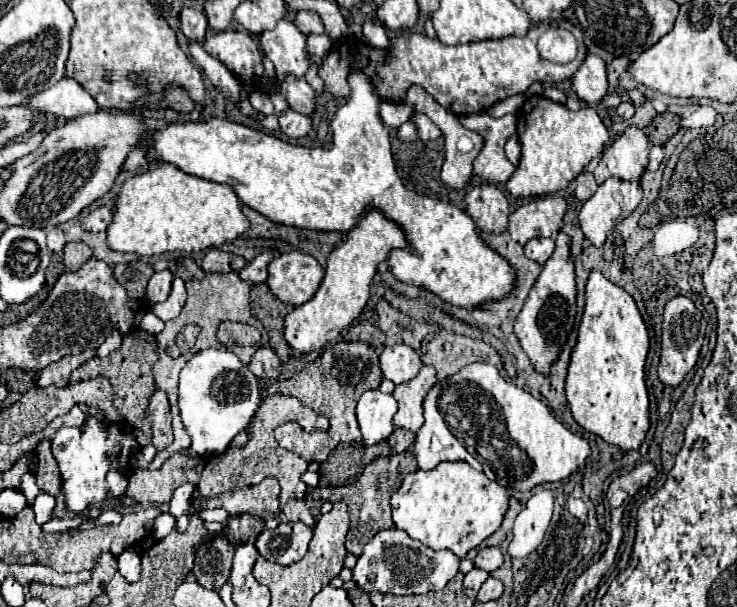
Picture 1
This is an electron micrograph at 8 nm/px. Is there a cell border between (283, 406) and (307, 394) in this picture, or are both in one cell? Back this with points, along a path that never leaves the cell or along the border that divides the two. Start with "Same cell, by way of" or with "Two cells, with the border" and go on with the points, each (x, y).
Two cells, with the border (263, 401), (268, 396), (296, 397), (303, 405), (328, 419), (327, 430), (308, 432)

